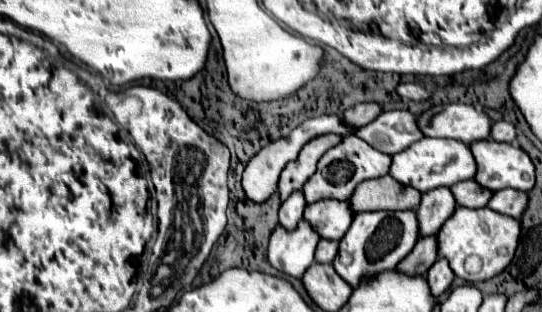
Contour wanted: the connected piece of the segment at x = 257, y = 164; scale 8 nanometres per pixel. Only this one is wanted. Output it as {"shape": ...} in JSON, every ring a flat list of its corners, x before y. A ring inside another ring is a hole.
{"shape":[[326,114,326,116,318,116,318,118,310,118,306,120,304,124,300,124,296,130,290,132,288,138,280,138,268,146,264,146,246,166,244,174,242,174,242,186,244,186,244,192,246,196,252,200,252,202,264,202,268,200,274,192,276,192,276,184,278,184,278,176,280,172,284,170,284,166,294,160,298,154,300,154,300,148,310,142,312,138,316,136,322,136,322,134,340,134,340,136,346,136,346,134,354,134,356,128,344,128,344,124,340,124,340,114]]}

